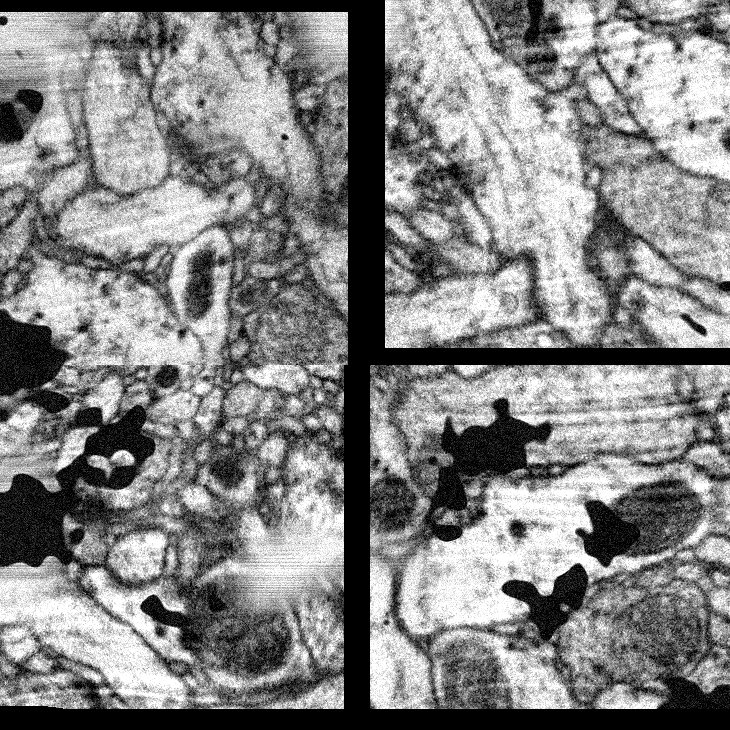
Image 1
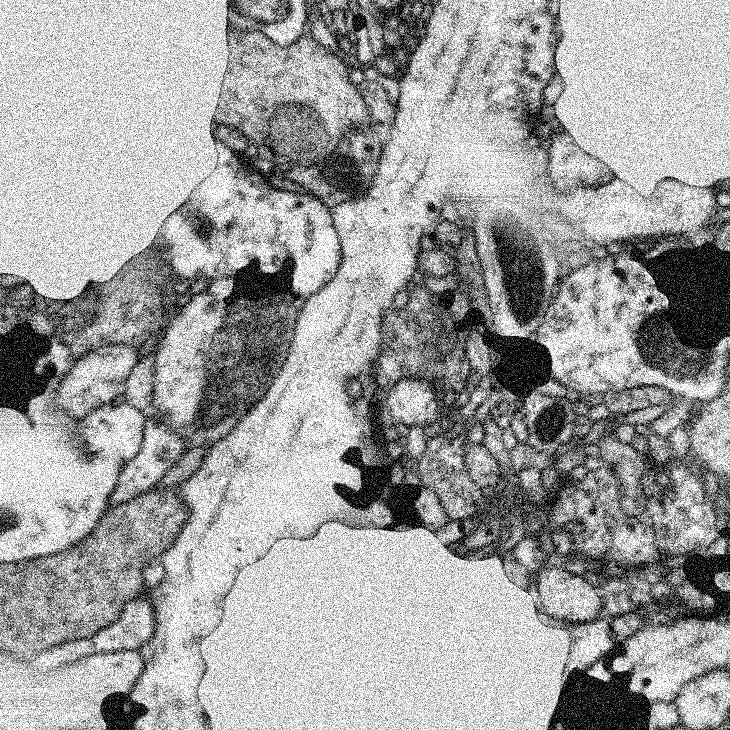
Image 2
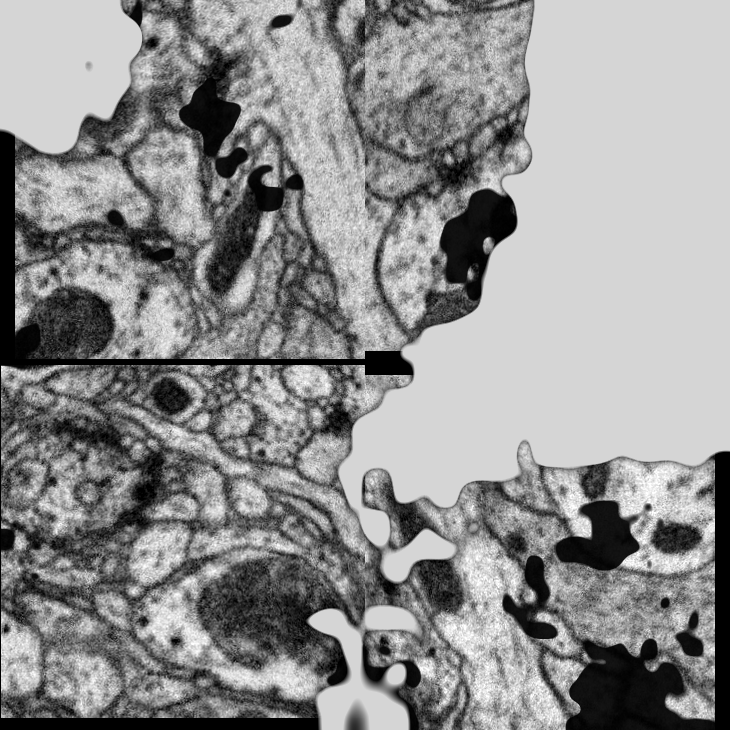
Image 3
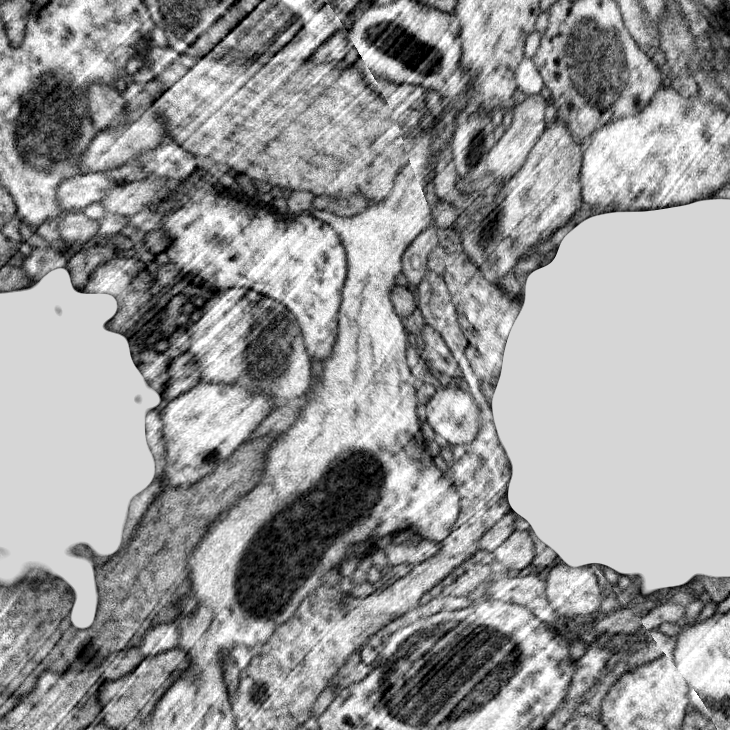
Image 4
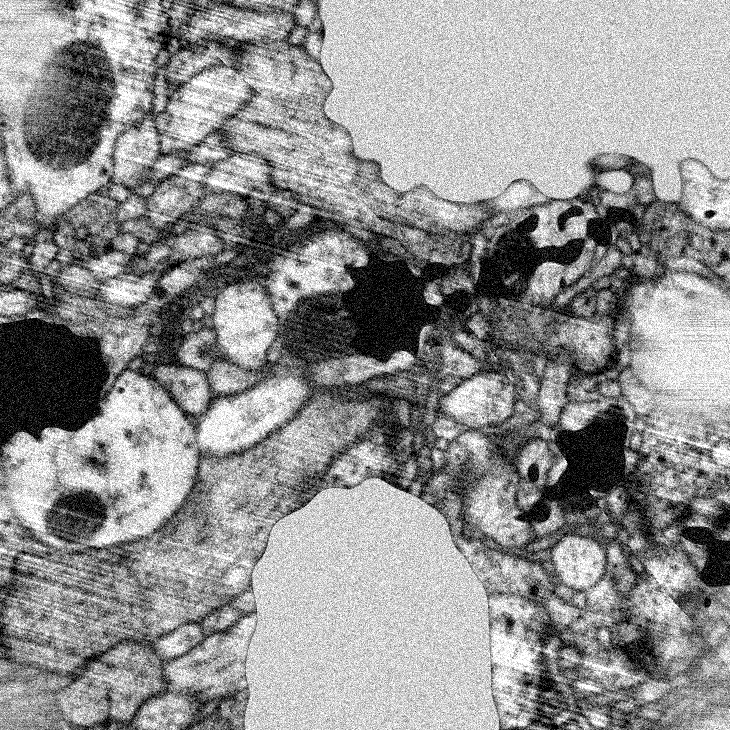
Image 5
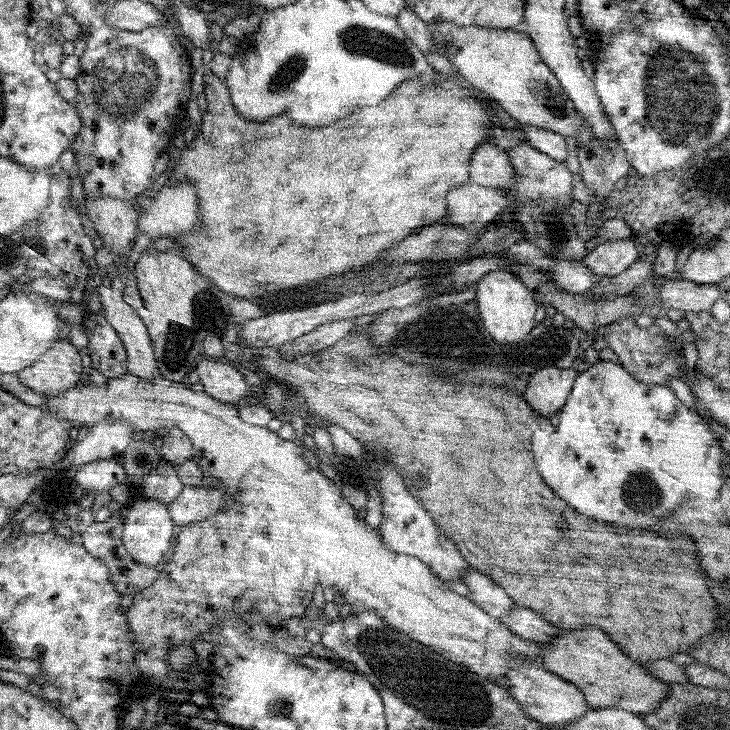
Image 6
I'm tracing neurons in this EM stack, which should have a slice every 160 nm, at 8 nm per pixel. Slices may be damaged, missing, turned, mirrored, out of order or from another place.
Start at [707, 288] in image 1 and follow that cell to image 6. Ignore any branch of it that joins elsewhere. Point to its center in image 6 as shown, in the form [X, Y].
[521, 623]

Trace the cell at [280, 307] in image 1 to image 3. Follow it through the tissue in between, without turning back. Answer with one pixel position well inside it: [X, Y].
[310, 338]

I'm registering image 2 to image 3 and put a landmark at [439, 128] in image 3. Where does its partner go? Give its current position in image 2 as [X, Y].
[287, 142]

